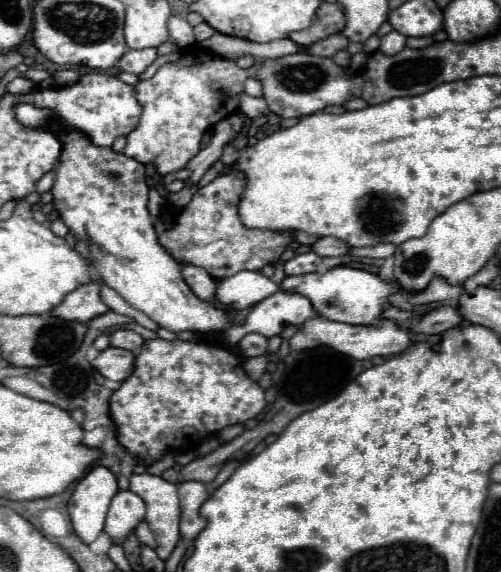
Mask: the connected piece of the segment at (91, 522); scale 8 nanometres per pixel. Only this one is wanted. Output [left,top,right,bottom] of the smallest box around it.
[69,465,117,543]

